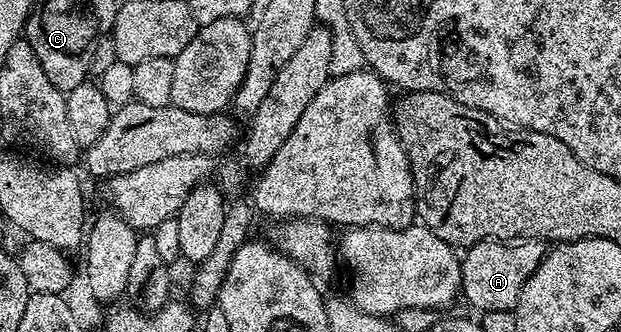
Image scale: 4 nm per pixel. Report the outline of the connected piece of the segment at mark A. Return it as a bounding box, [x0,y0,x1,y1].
[462,240,548,314]

